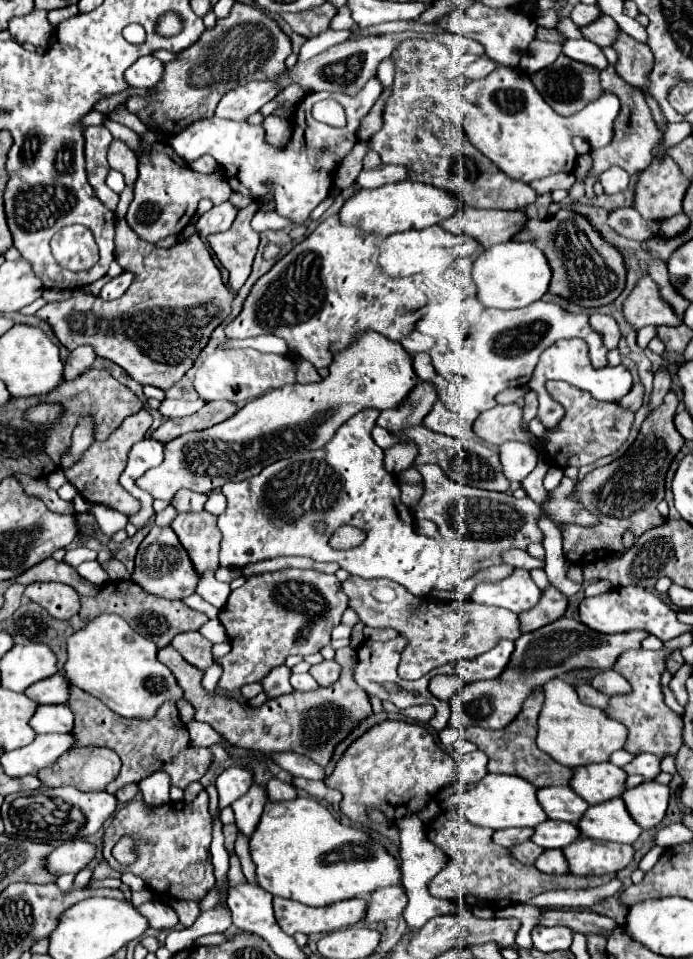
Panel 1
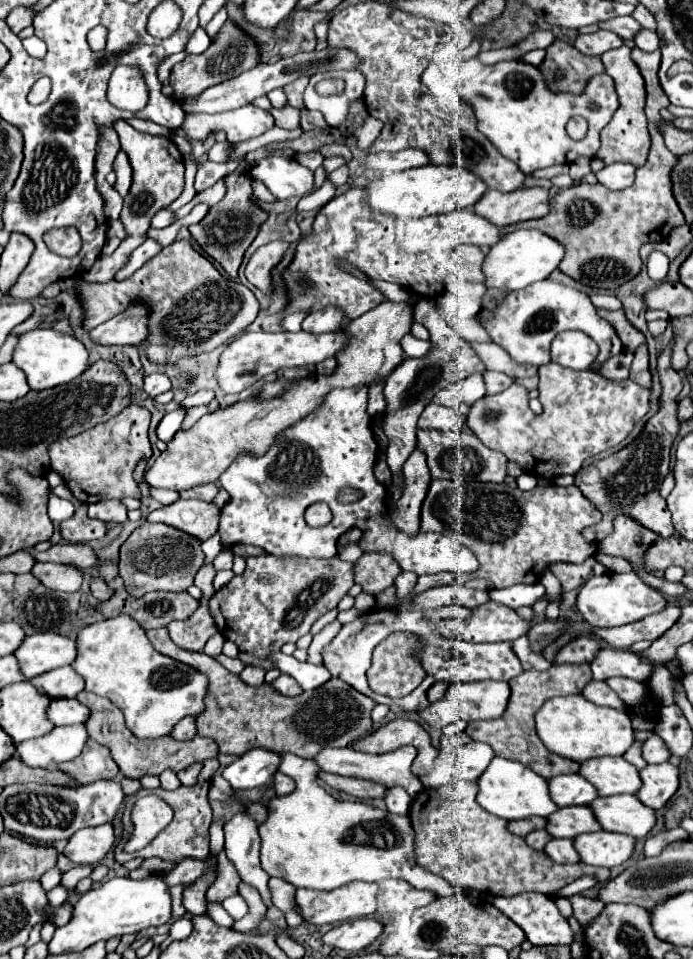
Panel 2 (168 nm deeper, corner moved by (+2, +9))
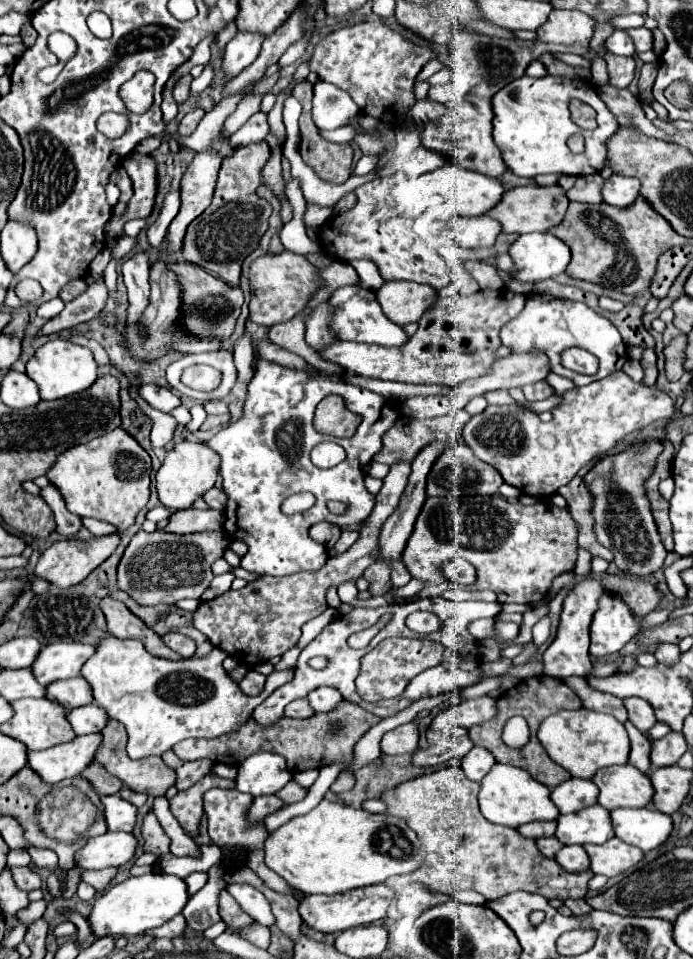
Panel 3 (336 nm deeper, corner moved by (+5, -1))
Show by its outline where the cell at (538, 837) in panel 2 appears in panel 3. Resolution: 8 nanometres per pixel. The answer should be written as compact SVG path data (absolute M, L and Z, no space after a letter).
M556 837L536 839L536 845L538 845L538 849L542 851L542 855L546 855L546 857L554 857L554 855L562 849L562 843L560 843Z

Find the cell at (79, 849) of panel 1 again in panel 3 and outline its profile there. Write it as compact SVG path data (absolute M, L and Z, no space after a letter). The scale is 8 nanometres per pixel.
M104 833L90 837L86 845L76 851L74 861L80 869L106 869L120 867L134 857L136 839L132 833Z

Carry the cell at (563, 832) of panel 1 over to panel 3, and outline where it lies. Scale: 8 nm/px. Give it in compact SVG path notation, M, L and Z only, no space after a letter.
M592 805L576 813L560 815L554 835L562 845L606 843L608 839L614 837L610 813L600 805Z

